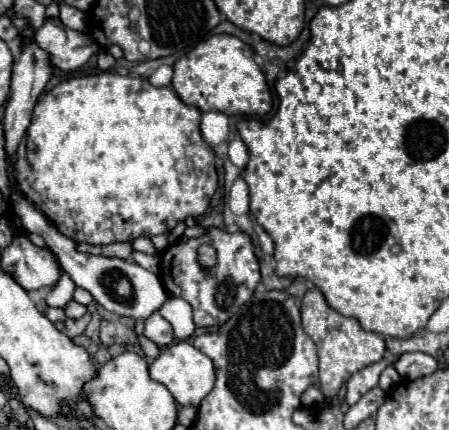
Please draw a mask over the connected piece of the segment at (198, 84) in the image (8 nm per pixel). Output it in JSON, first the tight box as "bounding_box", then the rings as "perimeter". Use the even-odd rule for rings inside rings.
{"bounding_box":[172,34,272,116],"perimeter":[[[230,34],[210,36],[198,44],[186,56],[174,64],[172,88],[190,106],[208,112],[218,110],[226,116],[236,114],[266,114],[272,108],[270,90],[258,64],[254,62],[254,50]]]}

